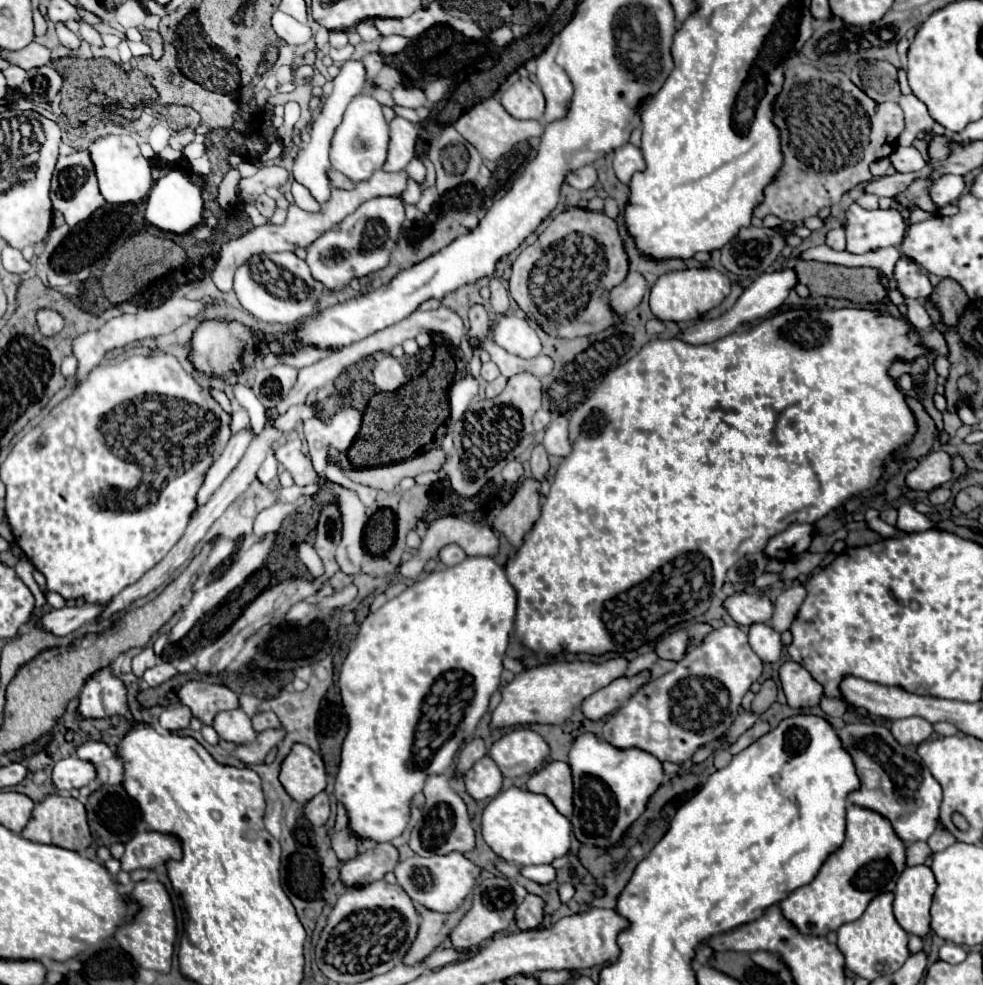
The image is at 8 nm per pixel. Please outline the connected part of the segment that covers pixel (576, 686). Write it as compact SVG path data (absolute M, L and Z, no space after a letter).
M610 659L606 663L584 663L584 661L554 661L548 665L540 665L534 669L526 669L518 673L504 689L502 701L492 711L490 729L504 729L514 725L526 723L548 723L548 725L562 725L572 711L600 687L606 687L614 679L626 673L628 661L626 659Z

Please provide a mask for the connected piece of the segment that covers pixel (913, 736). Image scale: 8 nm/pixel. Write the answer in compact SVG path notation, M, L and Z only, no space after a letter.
M906 717L906 719L896 719L892 723L892 735L898 743L906 745L920 745L932 735L932 723L926 721L924 717Z

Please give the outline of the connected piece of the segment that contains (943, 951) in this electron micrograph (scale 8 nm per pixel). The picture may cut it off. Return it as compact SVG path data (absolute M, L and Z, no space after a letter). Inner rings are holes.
M946 943L940 947L940 959L946 963L962 963L966 959L966 951L960 945Z

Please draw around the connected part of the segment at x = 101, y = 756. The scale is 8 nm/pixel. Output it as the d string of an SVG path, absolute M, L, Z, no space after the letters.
M88 741L88 743L84 743L84 745L78 747L76 757L82 759L82 761L100 763L100 761L110 759L110 757L114 757L114 755L112 755L112 747L108 747L108 745L104 745L104 743L98 743L98 741Z

